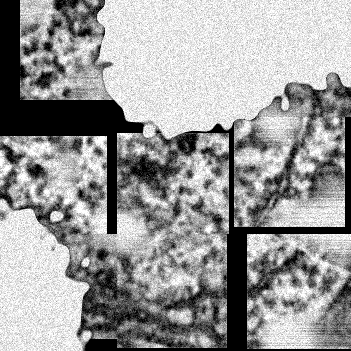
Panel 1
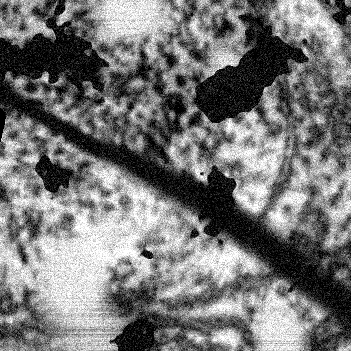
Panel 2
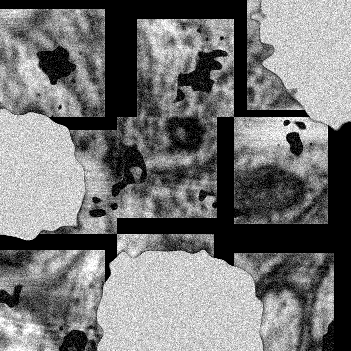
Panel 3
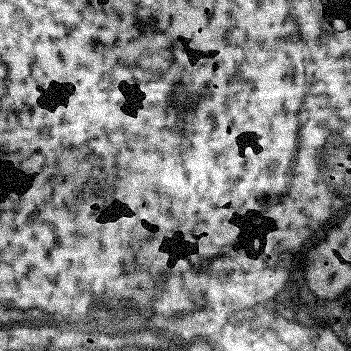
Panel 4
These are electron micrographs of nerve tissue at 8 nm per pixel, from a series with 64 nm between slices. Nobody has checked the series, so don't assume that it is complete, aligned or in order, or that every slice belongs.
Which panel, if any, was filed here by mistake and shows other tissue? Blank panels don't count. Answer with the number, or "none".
3

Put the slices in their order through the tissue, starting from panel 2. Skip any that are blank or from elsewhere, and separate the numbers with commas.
2, 1, 4

